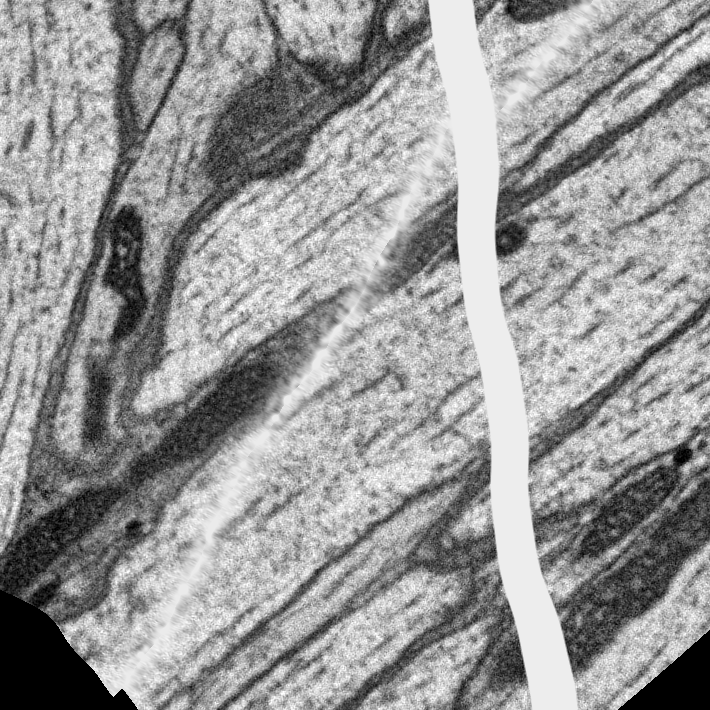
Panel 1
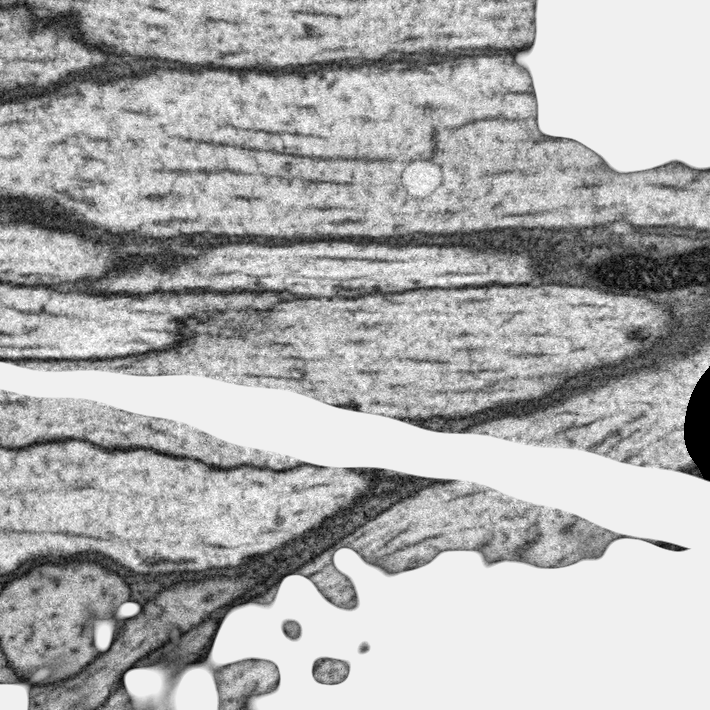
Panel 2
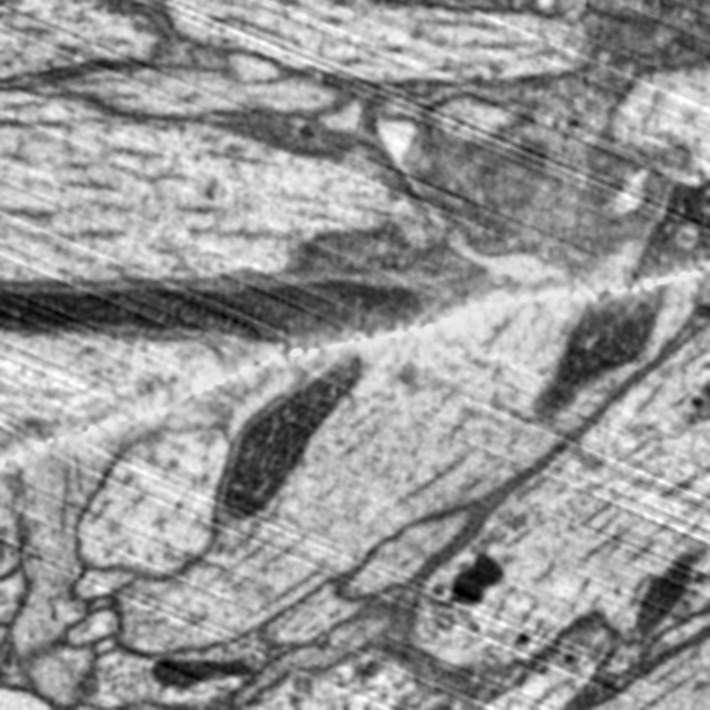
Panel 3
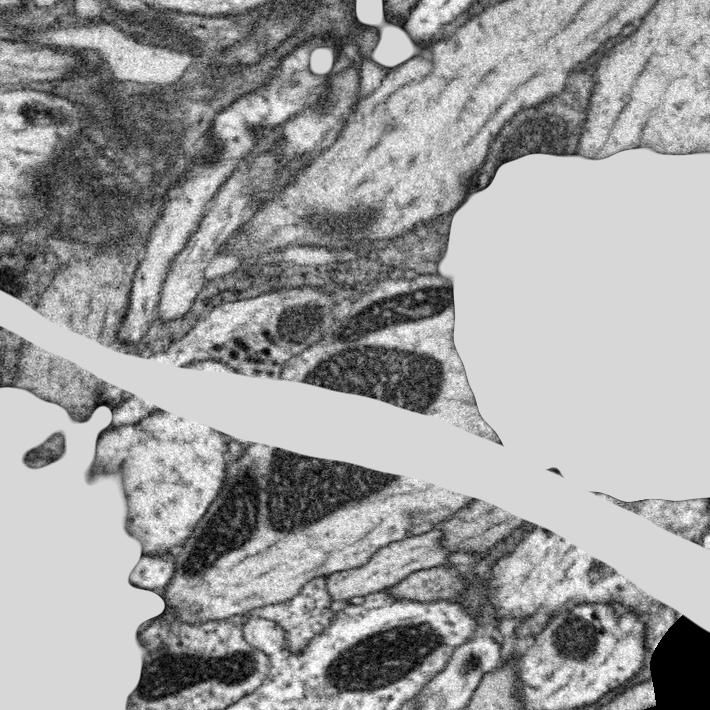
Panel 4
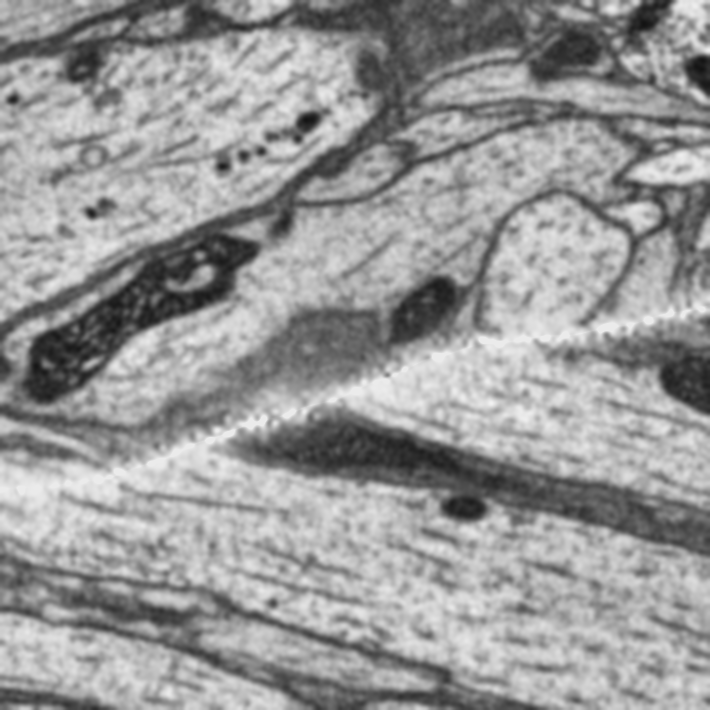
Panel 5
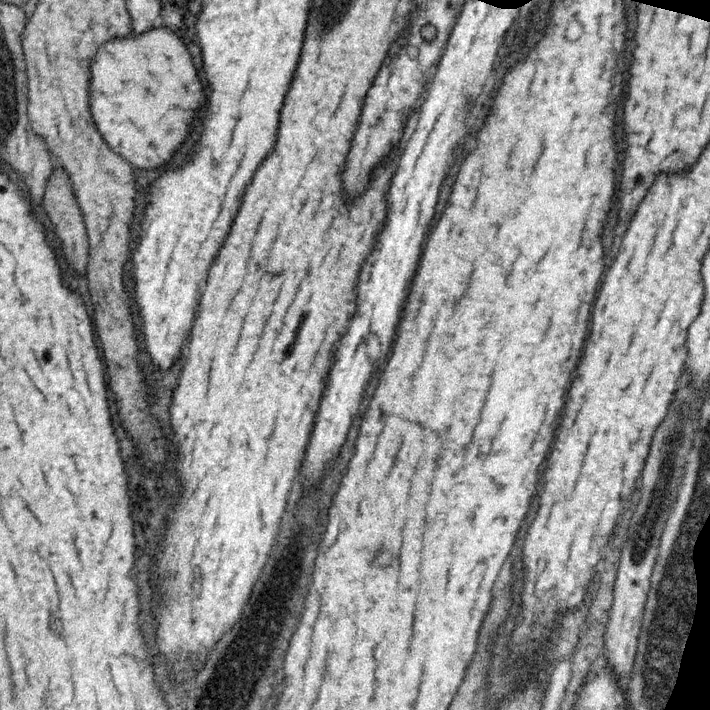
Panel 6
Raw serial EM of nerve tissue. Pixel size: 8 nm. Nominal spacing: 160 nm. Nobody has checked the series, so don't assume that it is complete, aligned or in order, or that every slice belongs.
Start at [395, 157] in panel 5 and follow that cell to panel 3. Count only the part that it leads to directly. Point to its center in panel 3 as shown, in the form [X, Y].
[397, 562]

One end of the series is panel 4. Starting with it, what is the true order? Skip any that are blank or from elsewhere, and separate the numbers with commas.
4, 3, 5, 1, 6, 2

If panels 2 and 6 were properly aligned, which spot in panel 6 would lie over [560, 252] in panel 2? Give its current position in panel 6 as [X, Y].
[255, 658]

